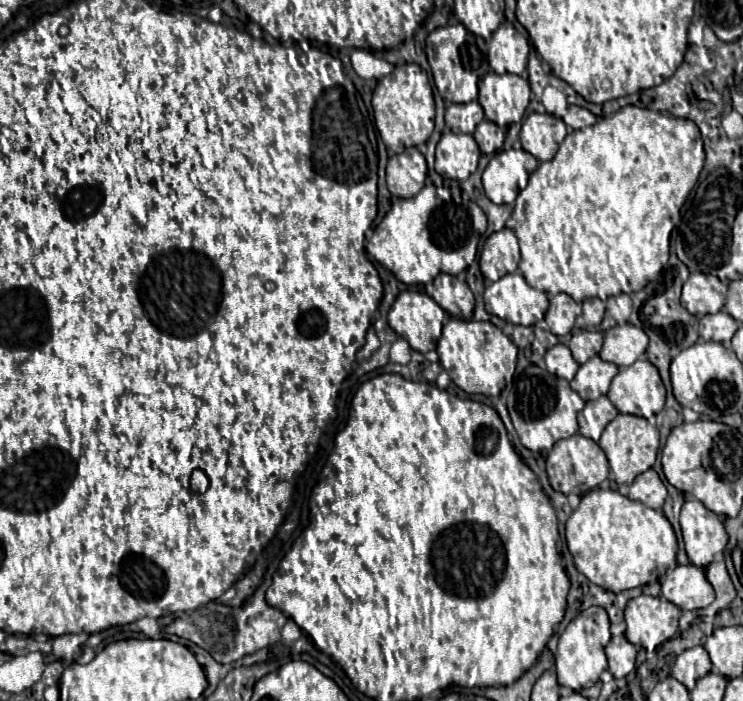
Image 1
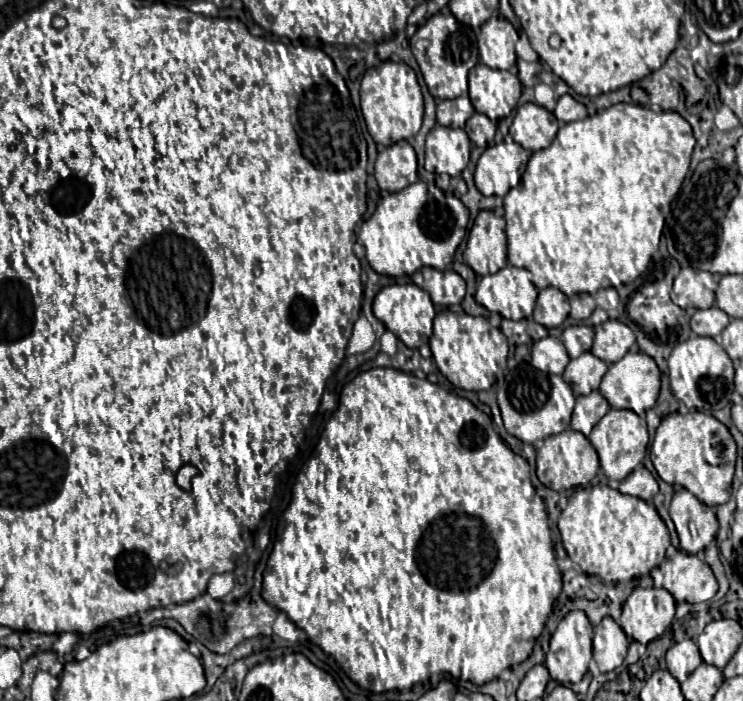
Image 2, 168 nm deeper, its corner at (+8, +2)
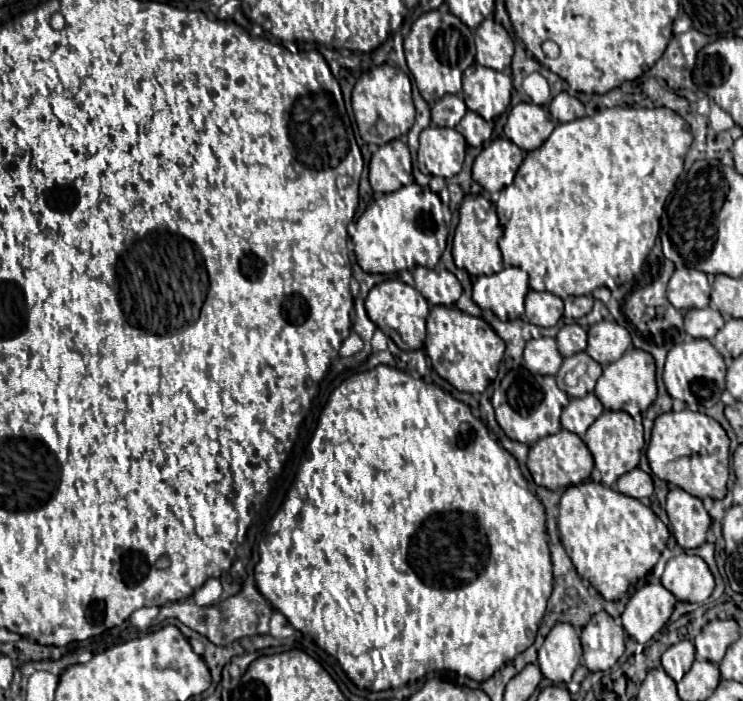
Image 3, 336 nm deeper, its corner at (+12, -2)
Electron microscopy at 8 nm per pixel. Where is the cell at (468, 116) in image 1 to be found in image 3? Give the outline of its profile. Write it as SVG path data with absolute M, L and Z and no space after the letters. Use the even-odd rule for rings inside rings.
M448 94L444 98L440 98L436 102L436 106L432 108L432 122L436 126L448 126L448 128L456 128L458 122L462 120L462 116L466 114L466 104L460 96Z

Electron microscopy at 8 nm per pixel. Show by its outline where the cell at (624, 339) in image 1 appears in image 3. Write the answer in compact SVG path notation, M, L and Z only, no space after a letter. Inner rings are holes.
M598 322L588 328L588 348L586 354L598 364L606 366L616 362L626 348L632 344L630 332L616 322Z

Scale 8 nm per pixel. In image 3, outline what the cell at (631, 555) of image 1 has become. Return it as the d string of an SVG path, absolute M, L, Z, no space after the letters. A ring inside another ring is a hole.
M598 482L570 486L562 494L558 530L576 572L606 600L620 600L630 584L644 578L656 566L670 536L652 508Z

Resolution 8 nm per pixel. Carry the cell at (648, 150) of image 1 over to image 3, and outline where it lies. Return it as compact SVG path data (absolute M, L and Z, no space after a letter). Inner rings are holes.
M638 105L617 106L606 108L594 116L558 124L554 128L554 132L550 134L550 138L538 150L528 152L528 156L524 158L522 166L516 172L516 180L500 192L500 200L498 200L496 208L498 208L500 224L504 228L504 234L500 238L500 252L502 252L504 267L524 268L524 272L528 272L528 276L530 276L532 290L538 290L538 292L548 290L560 298L592 294L600 286L610 289L610 287L630 282L641 271L652 246L655 245L660 230L660 219L665 212L666 198L674 190L676 180L682 174L684 156L686 156L690 144L692 144L692 134L690 134L688 124L676 112L672 112L668 108L649 109Z

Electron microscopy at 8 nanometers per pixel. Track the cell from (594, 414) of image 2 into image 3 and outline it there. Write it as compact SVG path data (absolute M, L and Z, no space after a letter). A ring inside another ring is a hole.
M590 392L582 398L570 398L570 404L562 412L562 428L578 434L580 438L586 434L590 424L604 412L600 400Z

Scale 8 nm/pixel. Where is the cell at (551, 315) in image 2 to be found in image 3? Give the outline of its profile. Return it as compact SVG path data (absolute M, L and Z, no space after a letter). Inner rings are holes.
M530 290L526 296L526 320L534 326L556 326L562 318L564 304L552 292Z

